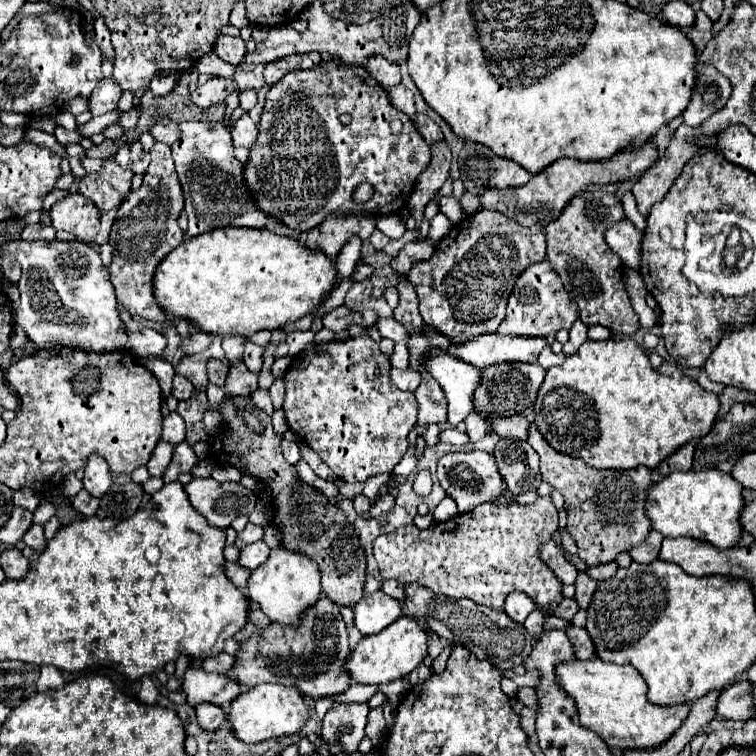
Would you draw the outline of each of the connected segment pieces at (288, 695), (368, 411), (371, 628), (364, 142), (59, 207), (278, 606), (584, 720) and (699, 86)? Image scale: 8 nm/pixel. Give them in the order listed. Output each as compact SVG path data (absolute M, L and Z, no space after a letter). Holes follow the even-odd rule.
M262 684L258 688L250 688L242 692L230 704L226 716L238 740L246 744L256 744L270 738L280 738L300 732L310 716L310 706L304 702L304 698L298 694L296 688L288 688L282 684Z
M362 334L328 344L314 344L292 360L284 382L284 412L288 426L330 466L330 470L346 482L364 482L376 474L392 474L394 466L408 450L408 432L416 426L416 398L412 392L398 390L388 378L390 364L384 364L380 346Z
M382 590L362 594L362 600L354 606L354 626L360 630L362 636L378 634L386 626L390 626L396 618L402 616L402 606L386 596Z
M330 58L322 60L318 68L294 70L270 88L258 124L258 140L254 142L254 148L250 148L244 168L246 186L250 188L258 208L296 232L308 232L310 228L322 224L328 214L398 214L398 210L408 204L418 174L424 172L428 164L430 146L424 142L414 122L390 104L388 92L370 76L370 72L366 72L366 68L338 64L338 60ZM342 114L350 116L348 124L340 122ZM394 118L404 124L400 134L390 130L390 122ZM362 180L368 180L374 186L374 196L366 204L356 204L352 200L352 192Z
M68 194L50 208L54 230L66 230L82 242L92 242L100 228L100 212L82 194Z
M282 546L270 550L270 558L266 560L266 564L252 570L248 578L248 596L260 604L262 612L270 620L278 624L298 624L298 616L320 598L320 592L318 564L314 564L314 560L310 560L308 556L290 552Z
M598 658L584 662L572 660L558 664L556 680L558 686L574 700L580 724L594 730L614 750L658 746L682 726L690 712L688 704L676 704L670 708L650 704L646 698L646 682L630 664L618 666Z
M698 64L698 78L694 84L694 100L684 110L684 122L688 126L700 126L712 114L724 108L730 98L730 80L708 64Z

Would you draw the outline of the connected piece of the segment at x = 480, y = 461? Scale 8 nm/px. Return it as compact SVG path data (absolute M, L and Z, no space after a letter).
M472 450L472 452L448 452L440 458L438 462L438 482L446 490L446 494L456 502L458 512L472 512L474 506L482 502L492 502L496 500L504 490L504 480L498 474L498 466L492 454L482 452L482 450Z

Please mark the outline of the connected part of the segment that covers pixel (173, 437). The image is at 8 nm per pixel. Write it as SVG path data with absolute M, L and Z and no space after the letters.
M170 412L162 420L162 440L172 442L172 444L180 444L180 442L184 442L184 438L186 438L184 420L176 412Z

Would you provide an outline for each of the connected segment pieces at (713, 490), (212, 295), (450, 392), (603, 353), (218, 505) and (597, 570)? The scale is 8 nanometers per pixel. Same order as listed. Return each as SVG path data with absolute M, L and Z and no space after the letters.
M718 470L672 472L670 476L662 476L650 484L646 492L646 516L652 522L652 528L658 530L664 538L688 536L710 542L712 546L724 550L736 546L742 536L742 486L730 474Z
M220 228L204 232L196 238L186 238L154 272L154 298L162 310L174 318L188 320L198 330L214 336L244 336L250 338L260 330L276 330L288 322L314 312L326 294L338 284L334 260L322 252L312 252L294 238L276 236L268 230L250 228Z
M434 350L424 368L440 382L448 400L448 424L458 426L474 410L474 392L480 384L482 370L466 364L446 352Z
M586 340L576 354L566 356L560 366L546 372L534 402L534 424L554 450L582 458L592 468L630 470L646 466L654 470L688 440L706 436L716 420L718 408L718 396L706 392L676 366L664 362L660 368L652 368L646 352L634 340Z
M192 478L184 486L190 504L210 526L228 528L240 514L250 514L258 502L256 494L236 482L216 482L214 478Z
M610 562L610 564L602 564L602 566L588 568L588 570L586 570L586 574L590 574L590 576L592 576L592 580L606 580L606 578L610 578L616 570L618 570L616 562Z

